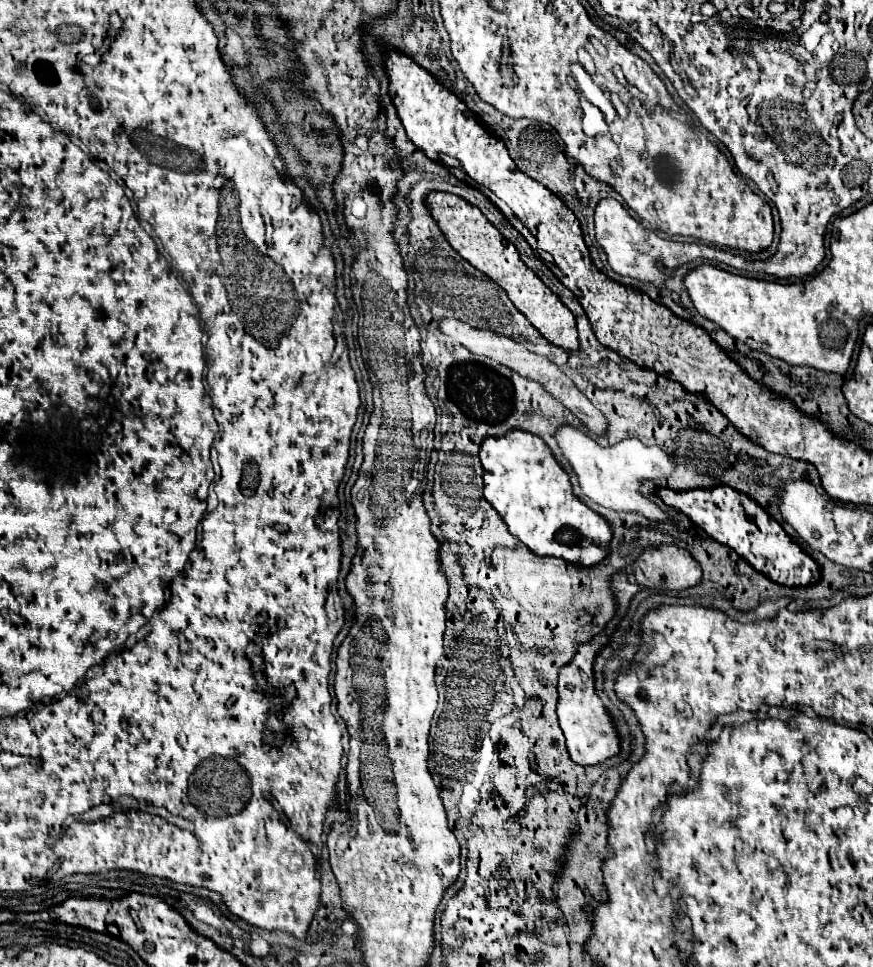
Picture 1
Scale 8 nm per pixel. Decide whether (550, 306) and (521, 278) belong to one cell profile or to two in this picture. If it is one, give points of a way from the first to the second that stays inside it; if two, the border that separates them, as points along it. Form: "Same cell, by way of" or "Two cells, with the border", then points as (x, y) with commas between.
Same cell, by way of (539, 302)

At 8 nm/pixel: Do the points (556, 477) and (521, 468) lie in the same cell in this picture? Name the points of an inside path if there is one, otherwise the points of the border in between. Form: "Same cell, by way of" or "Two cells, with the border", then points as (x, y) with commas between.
Same cell, by way of (545, 483), (527, 478)

